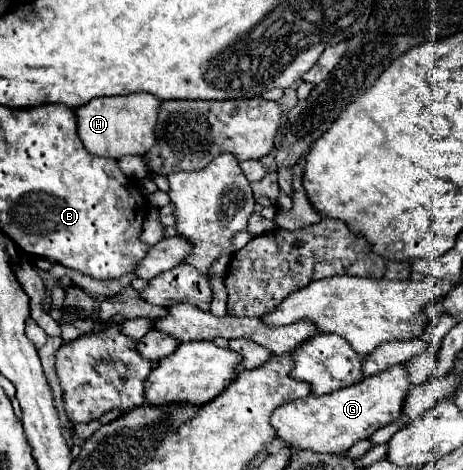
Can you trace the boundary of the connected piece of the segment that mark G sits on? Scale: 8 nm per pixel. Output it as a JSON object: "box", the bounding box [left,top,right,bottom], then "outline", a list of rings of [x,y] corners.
{"box":[272,366,410,454],"outline":[[[390,366],[380,374],[368,376],[352,386],[346,386],[338,392],[324,394],[320,398],[306,396],[294,400],[290,404],[278,406],[272,416],[272,426],[276,430],[276,438],[280,438],[286,446],[294,450],[314,450],[318,454],[342,454],[358,440],[366,440],[378,430],[400,416],[400,408],[404,404],[406,392],[410,390],[410,382],[406,370],[402,366]]]}

